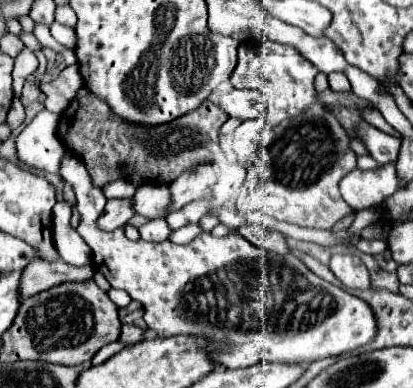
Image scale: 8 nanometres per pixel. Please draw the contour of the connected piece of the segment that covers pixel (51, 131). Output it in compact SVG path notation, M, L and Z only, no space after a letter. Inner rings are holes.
M42 110L16 138L18 160L28 168L60 174L64 146L56 138L56 124L60 116Z

